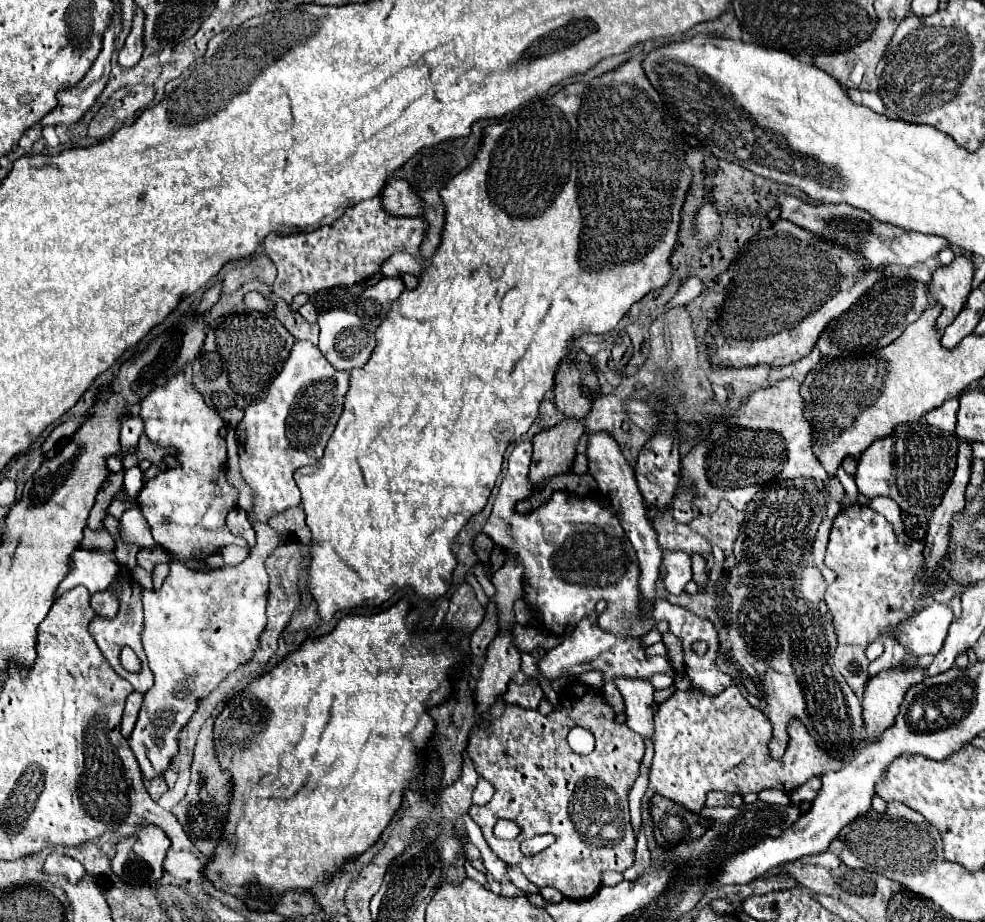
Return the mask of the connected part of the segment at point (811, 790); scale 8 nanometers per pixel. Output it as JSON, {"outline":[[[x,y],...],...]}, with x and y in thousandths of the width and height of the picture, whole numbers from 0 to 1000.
{"outline":[[[822,845],[820,849],[816,849],[814,854],[810,854],[808,858],[804,858],[802,860],[802,869],[806,871],[806,873],[812,873],[812,871],[816,871],[816,869],[824,869],[824,867],[828,867],[828,862],[830,862],[830,858],[832,858],[832,845]]]}

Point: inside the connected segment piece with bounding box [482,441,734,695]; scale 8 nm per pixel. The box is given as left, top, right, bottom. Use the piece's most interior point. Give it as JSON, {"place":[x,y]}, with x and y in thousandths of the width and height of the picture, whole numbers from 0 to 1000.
{"place":[579,611]}

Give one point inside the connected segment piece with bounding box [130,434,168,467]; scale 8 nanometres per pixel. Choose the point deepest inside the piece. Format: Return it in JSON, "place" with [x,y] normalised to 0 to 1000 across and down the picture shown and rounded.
{"place":[148,488]}

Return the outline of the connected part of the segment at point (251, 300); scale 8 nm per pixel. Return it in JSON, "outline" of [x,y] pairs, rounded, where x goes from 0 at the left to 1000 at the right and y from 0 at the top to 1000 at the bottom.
{"outline":[[[252,318],[250,322],[248,322],[248,329],[250,329],[250,333],[252,335],[256,335],[256,337],[264,337],[264,339],[274,339],[274,337],[278,337],[278,329],[274,326],[274,324],[270,324],[268,320],[264,320],[264,318]]]}

